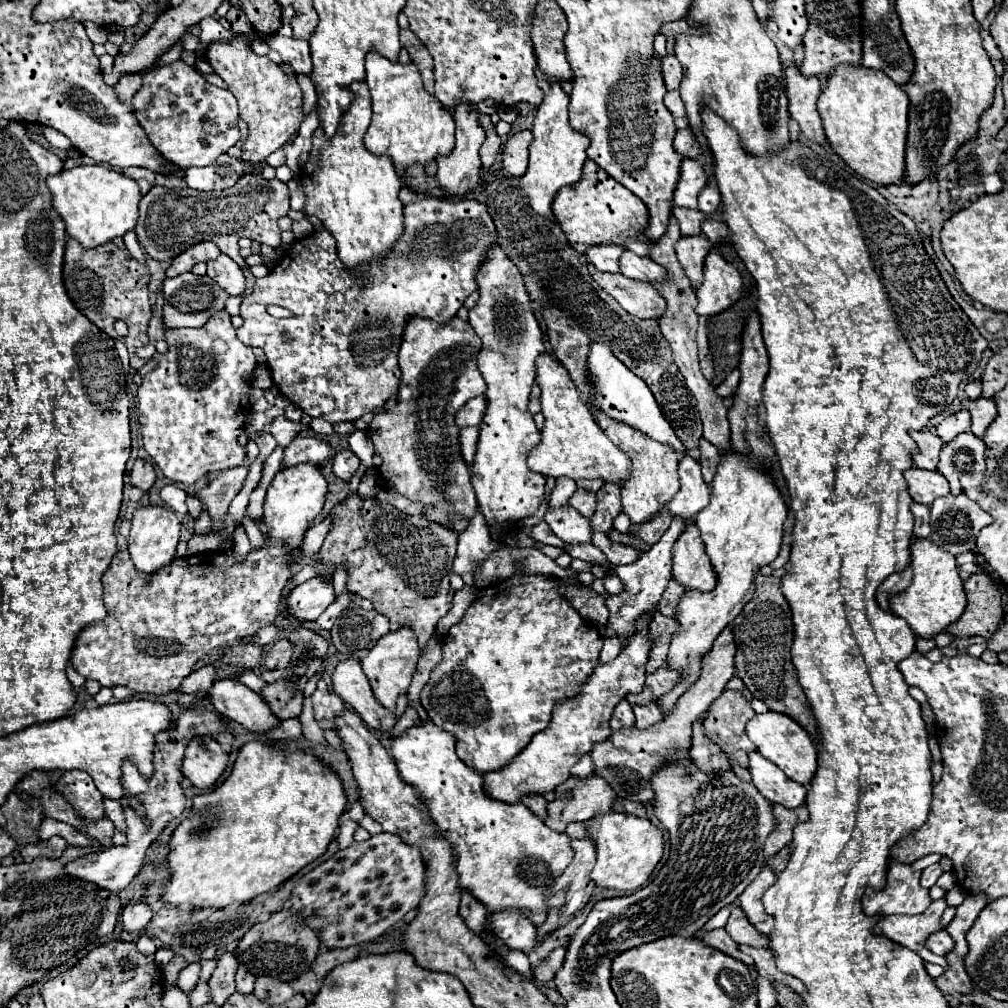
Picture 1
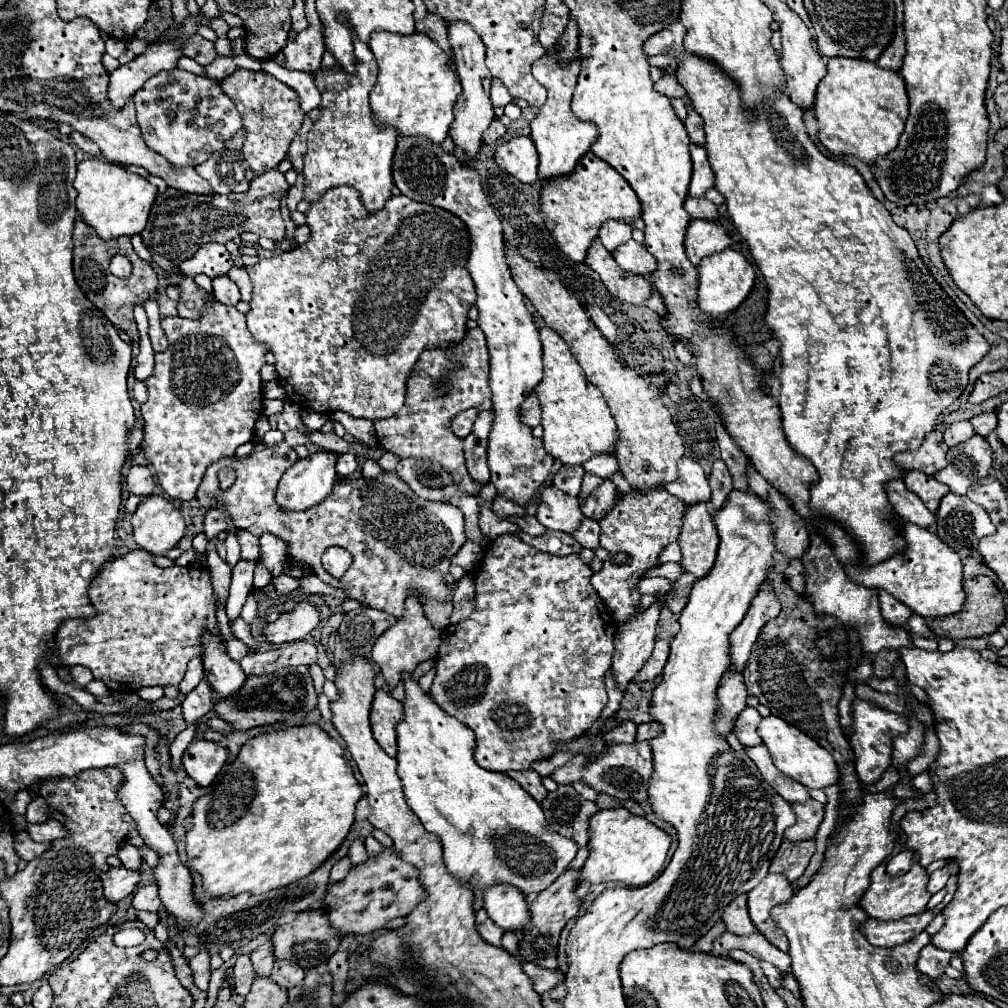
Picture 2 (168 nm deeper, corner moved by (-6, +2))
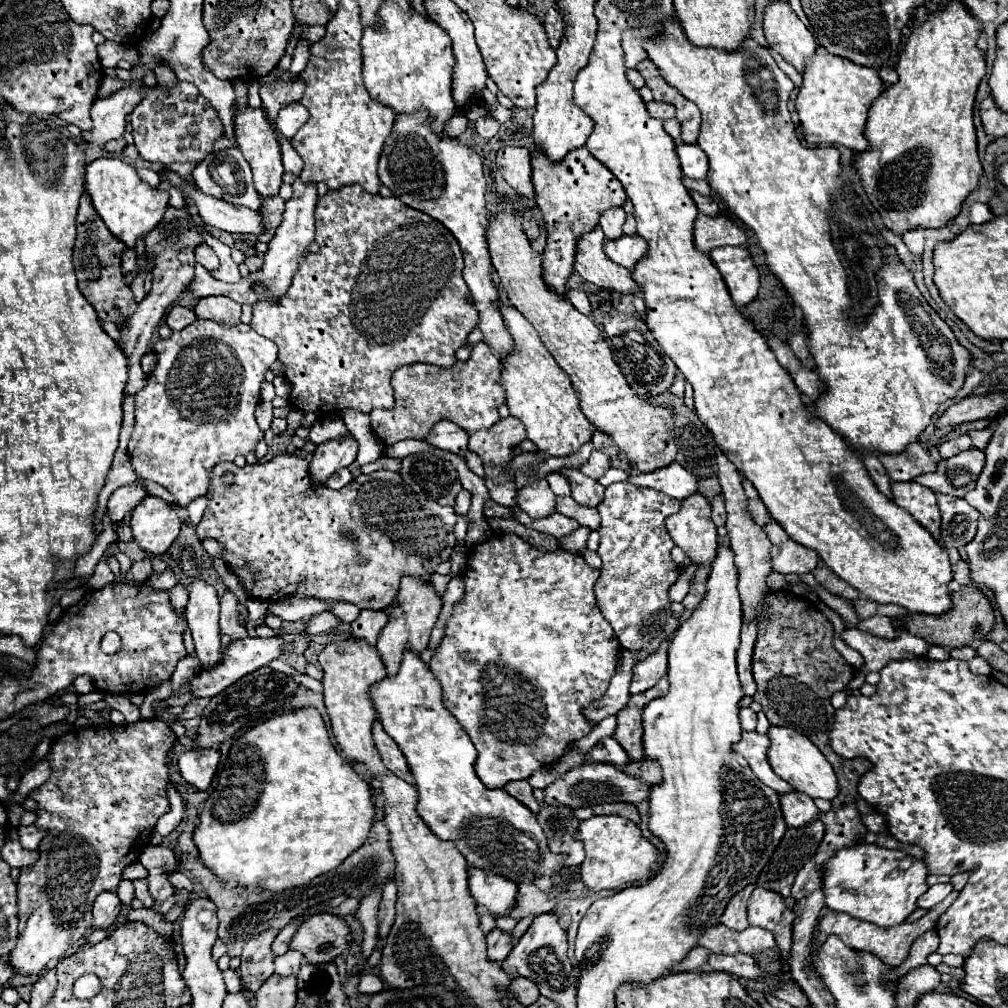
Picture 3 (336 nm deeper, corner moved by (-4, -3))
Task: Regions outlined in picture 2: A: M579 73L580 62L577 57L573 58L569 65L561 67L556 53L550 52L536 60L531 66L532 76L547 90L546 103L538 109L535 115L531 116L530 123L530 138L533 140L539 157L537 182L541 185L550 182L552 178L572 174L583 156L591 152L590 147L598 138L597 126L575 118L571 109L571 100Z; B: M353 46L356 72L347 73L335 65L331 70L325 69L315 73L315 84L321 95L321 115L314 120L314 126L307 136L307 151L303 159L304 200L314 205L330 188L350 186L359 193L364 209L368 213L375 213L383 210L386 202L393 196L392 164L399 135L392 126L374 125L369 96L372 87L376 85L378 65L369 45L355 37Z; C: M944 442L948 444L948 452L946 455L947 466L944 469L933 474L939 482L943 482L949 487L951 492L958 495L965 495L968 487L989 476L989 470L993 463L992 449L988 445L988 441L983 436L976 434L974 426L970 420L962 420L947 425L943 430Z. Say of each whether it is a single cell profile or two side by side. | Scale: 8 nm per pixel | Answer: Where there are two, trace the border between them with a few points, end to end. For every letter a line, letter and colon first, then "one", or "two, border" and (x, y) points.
A: one
B: one
C: two, border (975, 434), (966, 441), (949, 447)

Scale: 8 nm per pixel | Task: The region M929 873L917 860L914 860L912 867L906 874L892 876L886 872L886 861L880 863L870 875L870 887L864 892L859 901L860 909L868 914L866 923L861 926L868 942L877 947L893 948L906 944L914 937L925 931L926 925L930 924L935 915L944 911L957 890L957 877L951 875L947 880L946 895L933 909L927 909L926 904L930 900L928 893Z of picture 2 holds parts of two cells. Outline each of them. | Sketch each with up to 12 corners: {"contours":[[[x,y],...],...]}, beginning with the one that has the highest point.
{"contours":[[[917,860],[901,876],[886,861],[859,901],[869,918],[926,911],[929,873]],[[947,880],[946,895],[920,915],[883,921],[867,918],[861,926],[868,942],[893,948],[925,931],[944,911],[957,890]]]}

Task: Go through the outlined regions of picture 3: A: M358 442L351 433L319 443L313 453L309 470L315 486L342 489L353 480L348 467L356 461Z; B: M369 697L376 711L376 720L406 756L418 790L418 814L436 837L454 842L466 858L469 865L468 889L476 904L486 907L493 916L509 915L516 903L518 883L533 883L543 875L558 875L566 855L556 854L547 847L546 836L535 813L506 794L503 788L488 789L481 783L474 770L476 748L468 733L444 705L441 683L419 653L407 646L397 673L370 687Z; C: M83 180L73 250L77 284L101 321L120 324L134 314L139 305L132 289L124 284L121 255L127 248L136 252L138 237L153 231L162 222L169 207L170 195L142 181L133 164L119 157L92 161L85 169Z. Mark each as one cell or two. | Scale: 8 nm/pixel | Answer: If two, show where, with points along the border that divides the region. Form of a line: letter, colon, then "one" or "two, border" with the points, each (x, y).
A: two, border (347, 468), (338, 468), (323, 484)
B: two, border (469, 866), (487, 869), (492, 873), (499, 874), (517, 883)
C: two, border (83, 190), (89, 196), (90, 202), (105, 226), (127, 247)

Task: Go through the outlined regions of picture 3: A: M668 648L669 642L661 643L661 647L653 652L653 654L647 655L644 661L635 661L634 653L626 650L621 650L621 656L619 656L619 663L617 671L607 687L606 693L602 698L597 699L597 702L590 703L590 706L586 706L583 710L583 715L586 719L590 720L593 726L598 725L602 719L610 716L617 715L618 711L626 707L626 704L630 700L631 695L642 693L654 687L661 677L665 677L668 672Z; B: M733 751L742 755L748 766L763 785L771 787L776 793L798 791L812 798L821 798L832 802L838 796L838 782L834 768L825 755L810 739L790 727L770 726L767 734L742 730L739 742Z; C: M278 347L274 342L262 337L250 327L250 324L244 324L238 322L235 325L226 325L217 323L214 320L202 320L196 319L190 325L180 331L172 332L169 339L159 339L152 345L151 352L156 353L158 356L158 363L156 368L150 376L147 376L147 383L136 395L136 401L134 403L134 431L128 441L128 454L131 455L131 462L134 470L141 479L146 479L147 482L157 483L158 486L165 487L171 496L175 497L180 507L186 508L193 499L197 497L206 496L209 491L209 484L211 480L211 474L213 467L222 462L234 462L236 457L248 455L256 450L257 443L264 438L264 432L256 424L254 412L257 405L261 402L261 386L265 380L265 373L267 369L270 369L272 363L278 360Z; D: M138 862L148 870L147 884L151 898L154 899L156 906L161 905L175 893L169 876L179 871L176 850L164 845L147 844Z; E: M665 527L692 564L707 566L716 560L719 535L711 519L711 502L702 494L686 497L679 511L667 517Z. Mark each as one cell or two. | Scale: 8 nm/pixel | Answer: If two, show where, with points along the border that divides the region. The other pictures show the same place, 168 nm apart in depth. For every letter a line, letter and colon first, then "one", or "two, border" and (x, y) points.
A: two, border (637, 662), (632, 668), (628, 687), (628, 691), (631, 694)
B: two, border (767, 734), (768, 745), (765, 753), (767, 762), (793, 790)
C: one
D: one
E: one

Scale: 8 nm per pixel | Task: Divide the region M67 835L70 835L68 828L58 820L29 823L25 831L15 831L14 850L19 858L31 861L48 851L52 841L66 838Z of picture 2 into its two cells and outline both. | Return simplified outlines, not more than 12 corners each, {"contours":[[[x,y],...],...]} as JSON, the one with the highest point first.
{"contours":[[[58,820],[29,823],[25,828],[39,843],[52,843],[70,835]],[[15,831],[14,850],[31,861],[42,856],[51,843],[36,842],[28,831]]]}

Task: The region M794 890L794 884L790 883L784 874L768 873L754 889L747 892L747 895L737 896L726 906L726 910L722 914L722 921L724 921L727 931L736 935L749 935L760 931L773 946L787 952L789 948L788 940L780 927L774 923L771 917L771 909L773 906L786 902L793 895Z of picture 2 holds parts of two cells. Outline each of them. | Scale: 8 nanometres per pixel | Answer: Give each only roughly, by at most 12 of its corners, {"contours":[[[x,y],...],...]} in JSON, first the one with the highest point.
{"contours":[[[768,873],[747,892],[750,919],[768,942],[787,952],[771,909],[786,902],[794,884]],[[746,895],[734,898],[722,914],[727,931],[757,931],[750,919]]]}

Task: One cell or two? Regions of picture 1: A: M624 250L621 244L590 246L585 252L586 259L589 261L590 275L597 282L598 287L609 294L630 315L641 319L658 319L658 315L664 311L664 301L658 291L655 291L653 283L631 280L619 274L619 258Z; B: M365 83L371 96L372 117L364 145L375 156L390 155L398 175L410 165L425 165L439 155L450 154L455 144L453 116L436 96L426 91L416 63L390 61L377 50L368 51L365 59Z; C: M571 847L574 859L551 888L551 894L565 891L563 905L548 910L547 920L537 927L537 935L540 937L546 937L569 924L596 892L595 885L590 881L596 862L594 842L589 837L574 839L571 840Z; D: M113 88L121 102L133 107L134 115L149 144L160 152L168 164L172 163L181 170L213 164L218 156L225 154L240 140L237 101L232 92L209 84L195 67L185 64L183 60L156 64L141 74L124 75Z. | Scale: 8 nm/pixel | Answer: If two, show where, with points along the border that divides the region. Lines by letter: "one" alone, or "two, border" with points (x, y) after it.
A: two, border (589, 263), (591, 262), (601, 271), (618, 273)
B: one
C: one
D: two, border (141, 74), (140, 87), (133, 94), (130, 103)

